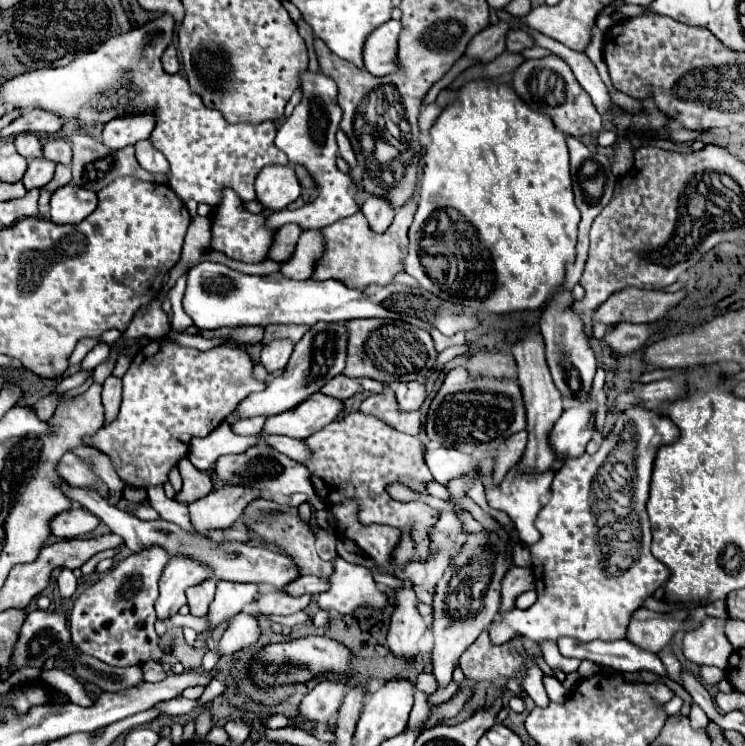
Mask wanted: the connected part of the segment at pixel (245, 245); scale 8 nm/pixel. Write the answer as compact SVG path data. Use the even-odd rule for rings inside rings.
M223 188L223 202L219 202L213 210L211 210L211 244L209 250L221 252L233 260L239 262L247 262L247 264L257 264L267 260L269 248L273 244L275 232L273 228L263 228L263 220L267 220L265 214L251 214L249 210L245 210L243 200L239 200L239 196L235 196L235 192L231 188Z

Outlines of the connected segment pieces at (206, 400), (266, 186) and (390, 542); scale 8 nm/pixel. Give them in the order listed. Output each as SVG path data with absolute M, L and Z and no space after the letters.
M167 336L149 340L135 358L131 360L129 370L123 376L123 400L119 416L99 428L99 432L83 438L91 448L101 450L111 458L111 464L119 478L131 488L147 488L147 484L163 486L169 480L171 468L179 464L183 456L189 454L189 446L193 438L203 438L213 432L235 408L243 402L251 392L261 392L269 384L267 380L257 380L253 376L251 356L231 344L221 344L207 352L199 352L195 348L179 346Z
M265 166L255 182L257 200L267 210L283 210L299 198L299 180L291 166Z
M345 500L343 504L329 506L329 512L339 520L339 534L353 540L363 552L367 552L379 566L391 568L391 556L401 540L401 530L391 526L363 526L357 520L355 500Z

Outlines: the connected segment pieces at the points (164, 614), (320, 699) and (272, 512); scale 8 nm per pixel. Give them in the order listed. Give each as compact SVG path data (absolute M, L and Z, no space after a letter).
M189 556L171 558L163 568L163 574L159 580L159 598L155 602L157 618L167 620L171 614L177 614L177 610L183 604L187 604L185 590L207 578L213 578L213 576L205 564L199 564Z
M323 680L319 682L301 702L301 716L307 720L315 720L317 724L327 724L335 718L339 704L345 696L345 684L343 682L331 682Z
M255 500L253 504L247 506L247 510L243 512L243 516L239 518L237 524L247 526L255 536L263 538L269 544L279 546L289 558L293 558L299 566L301 574L317 574L317 576L331 576L333 572L333 562L325 562L317 556L315 552L315 538L313 538L313 530L309 524L305 524L299 514L297 508L291 506L281 506L277 502L269 502L269 500Z

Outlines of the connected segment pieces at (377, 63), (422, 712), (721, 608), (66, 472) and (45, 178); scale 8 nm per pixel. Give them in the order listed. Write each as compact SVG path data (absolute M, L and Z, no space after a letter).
M389 20L375 28L363 44L363 66L373 76L387 76L395 72L397 64L397 36L401 32L401 22Z
M415 694L415 704L413 704L413 710L411 710L411 716L409 716L409 724L407 728L417 728L421 726L425 720L427 720L427 714L431 710L431 704L427 704L427 694Z
M715 600L715 604L707 604L705 612L707 612L707 616L713 616L713 618L723 618L723 620L729 618L727 608L725 608L725 600Z
M67 452L67 454L61 458L61 462L57 464L57 472L59 472L61 478L65 478L71 486L79 486L79 488L91 486L91 484L97 480L95 474L91 472L91 468L89 468L83 460L75 458L75 454L71 454L71 452Z
M47 158L31 160L29 168L27 168L25 176L23 176L23 184L25 184L27 190L43 188L53 178L53 172L55 172L55 162L47 160Z

